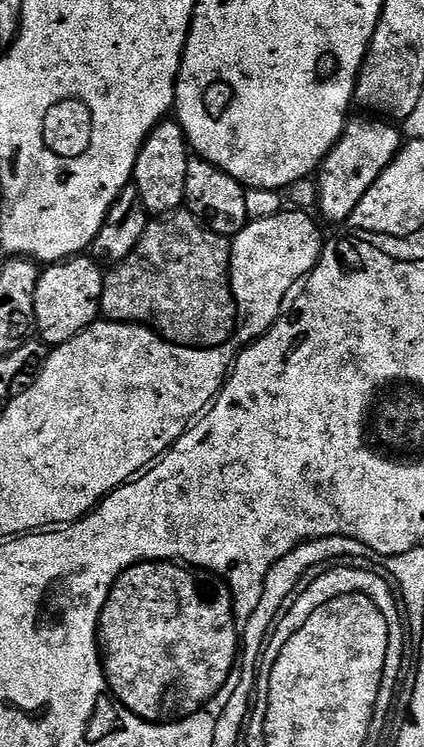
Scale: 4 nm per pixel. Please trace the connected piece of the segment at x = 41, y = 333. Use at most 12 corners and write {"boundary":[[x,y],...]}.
{"boundary":[[88,254],[47,265],[34,293],[39,339],[97,323],[104,277]]}

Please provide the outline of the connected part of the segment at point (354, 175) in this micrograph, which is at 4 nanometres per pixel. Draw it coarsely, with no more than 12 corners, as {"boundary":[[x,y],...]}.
{"boundary":[[384,118],[349,119],[315,173],[339,226],[400,153]]}

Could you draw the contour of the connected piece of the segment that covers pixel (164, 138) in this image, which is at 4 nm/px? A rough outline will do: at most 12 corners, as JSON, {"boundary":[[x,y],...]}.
{"boundary":[[165,118],[138,154],[134,183],[153,217],[184,203],[188,140]]}

